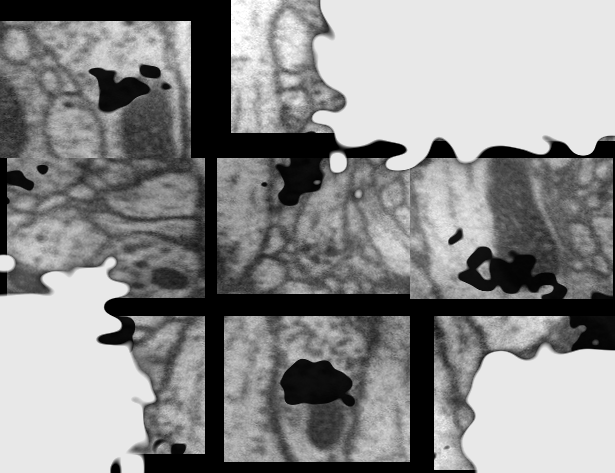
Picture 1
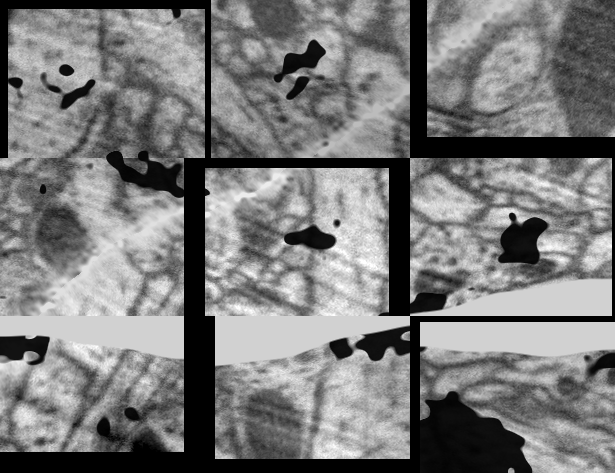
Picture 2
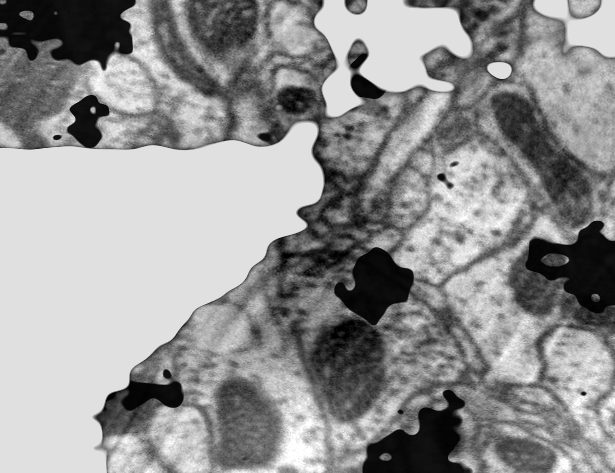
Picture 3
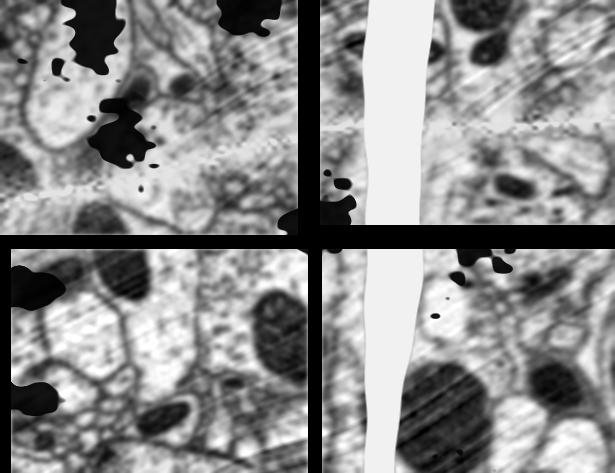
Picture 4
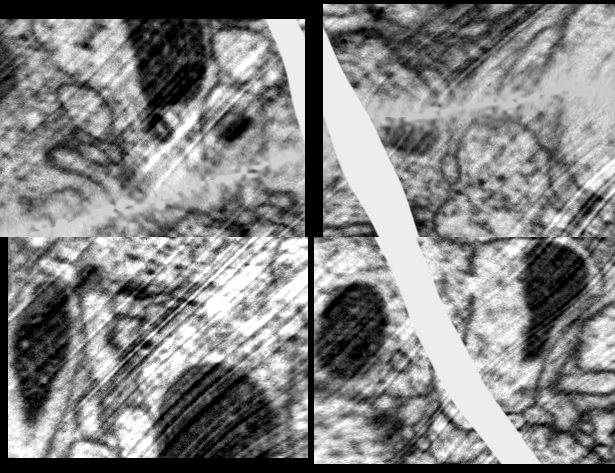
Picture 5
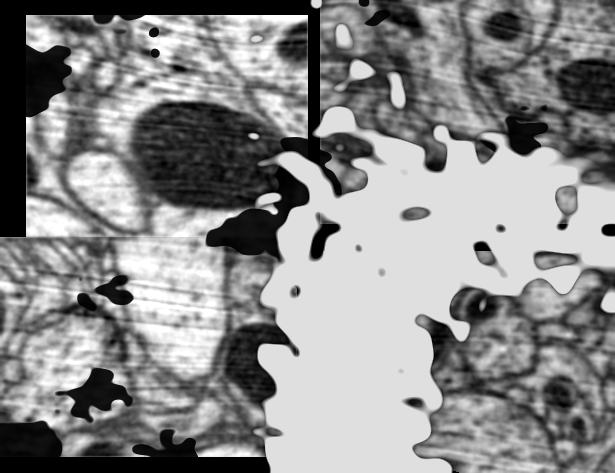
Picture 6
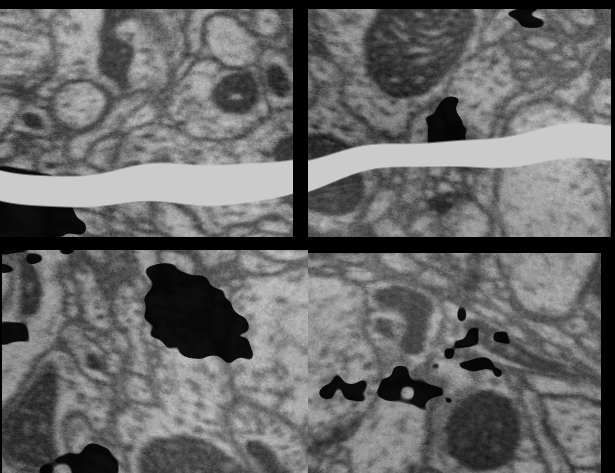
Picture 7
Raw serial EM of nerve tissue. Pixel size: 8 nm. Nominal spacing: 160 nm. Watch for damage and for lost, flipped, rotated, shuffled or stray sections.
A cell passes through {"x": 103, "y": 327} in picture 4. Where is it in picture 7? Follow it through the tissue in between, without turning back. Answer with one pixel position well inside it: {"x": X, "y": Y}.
{"x": 589, "y": 434}

